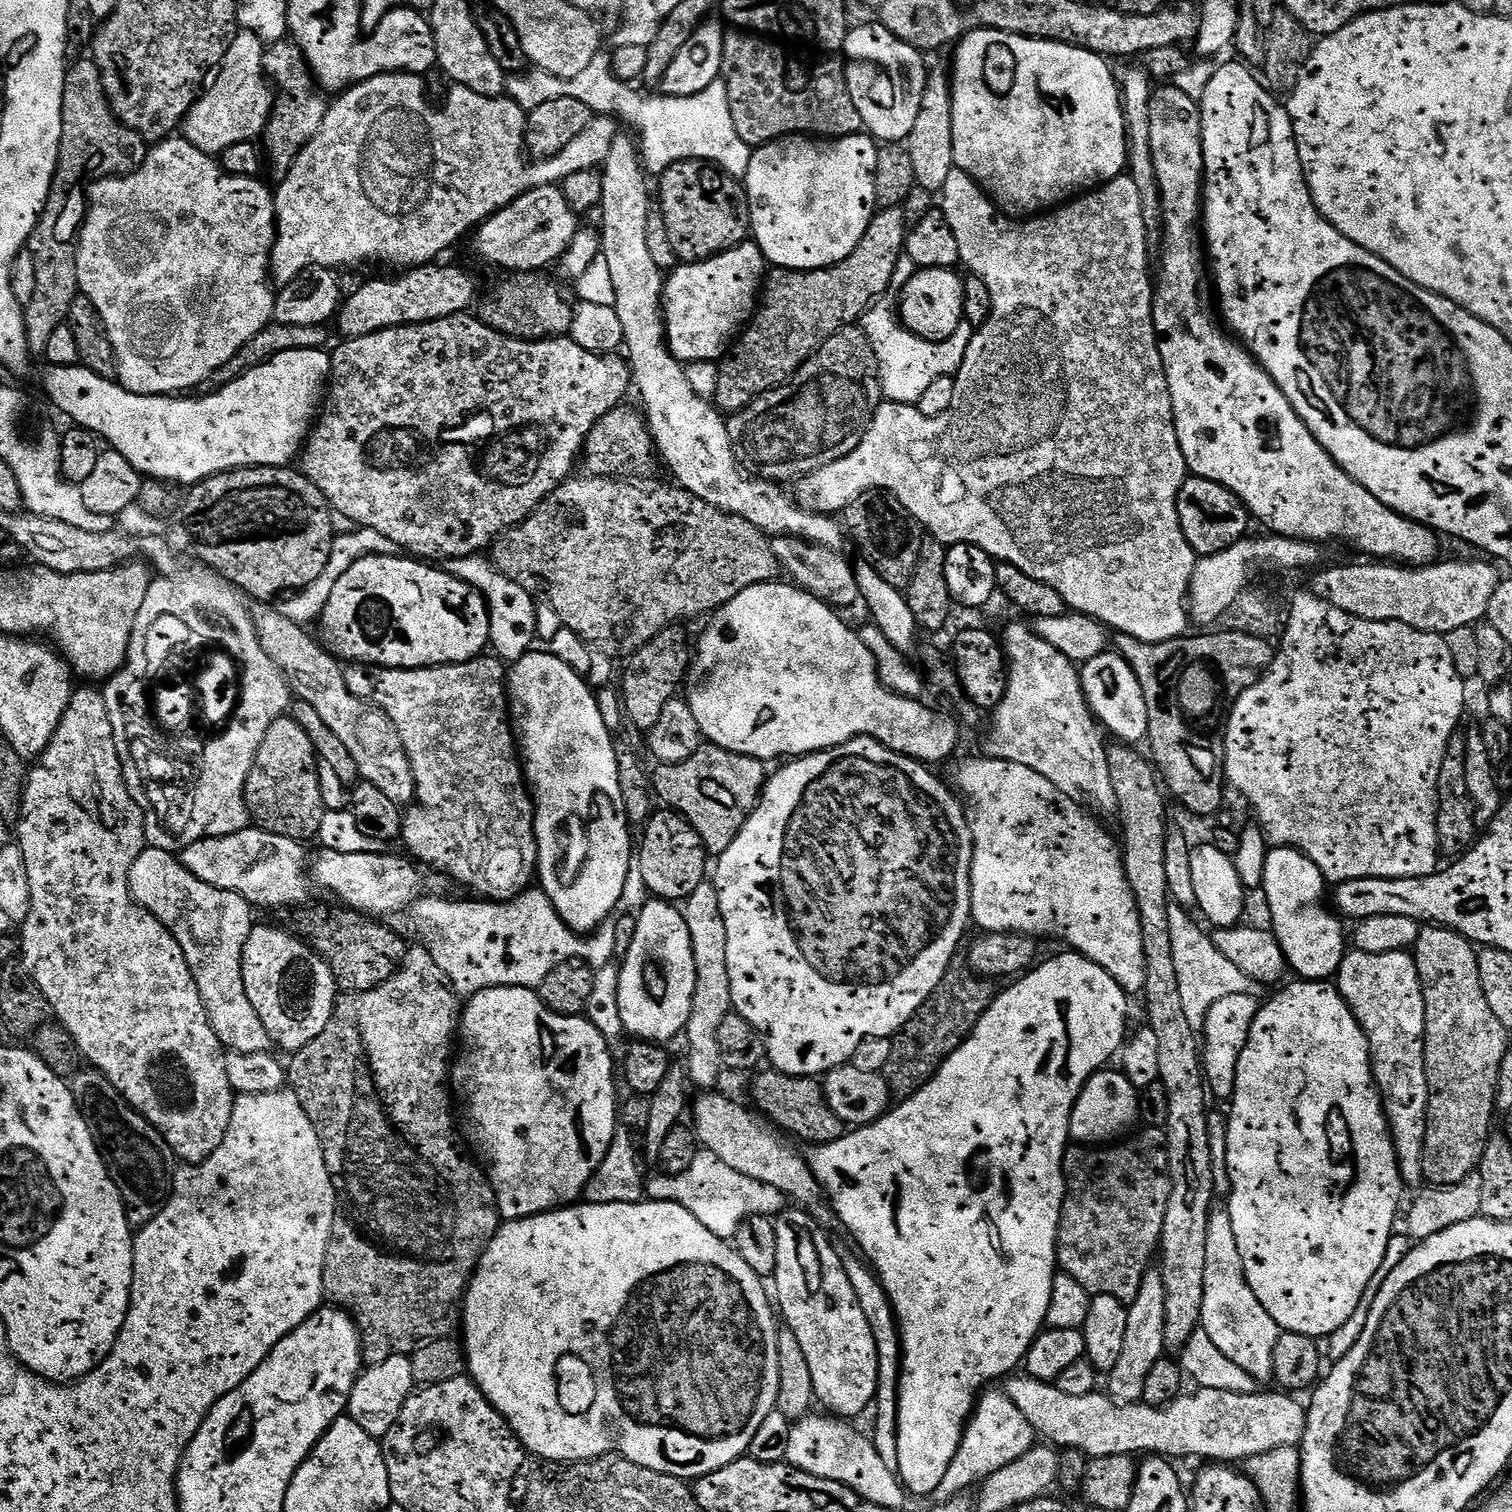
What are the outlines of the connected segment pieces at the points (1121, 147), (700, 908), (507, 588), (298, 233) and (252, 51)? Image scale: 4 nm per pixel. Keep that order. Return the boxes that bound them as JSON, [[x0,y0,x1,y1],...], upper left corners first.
[[950,28,1128,218],[682,882,733,1090],[442,554,537,664],[270,72,618,286],[183,31,274,154]]

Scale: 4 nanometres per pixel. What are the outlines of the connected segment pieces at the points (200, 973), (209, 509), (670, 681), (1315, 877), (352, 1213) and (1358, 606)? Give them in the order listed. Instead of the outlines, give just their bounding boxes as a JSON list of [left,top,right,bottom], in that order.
[[128,846,273,1054],[184,466,334,602],[618,626,690,733],[1261,848,1348,981],[286,947,502,1366],[1310,560,1502,634]]

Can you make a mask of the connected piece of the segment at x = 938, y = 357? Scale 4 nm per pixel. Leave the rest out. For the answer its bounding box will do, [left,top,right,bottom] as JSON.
[858,294,974,406]

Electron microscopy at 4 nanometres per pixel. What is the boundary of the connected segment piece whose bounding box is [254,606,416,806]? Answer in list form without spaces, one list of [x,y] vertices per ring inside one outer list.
[[[260,606],[254,612],[256,633],[260,639],[262,650],[276,663],[276,667],[284,673],[287,687],[295,699],[310,702],[314,710],[330,726],[333,734],[350,750],[354,762],[358,762],[360,780],[378,786],[386,798],[395,800],[401,806],[408,806],[416,800],[416,783],[410,766],[410,758],[404,752],[402,738],[398,738],[398,730],[394,722],[381,708],[368,704],[365,700],[354,698],[350,690],[346,690],[346,678],[341,661],[322,647],[319,639],[312,640],[309,630],[303,623],[296,623],[284,617],[279,610]]]

